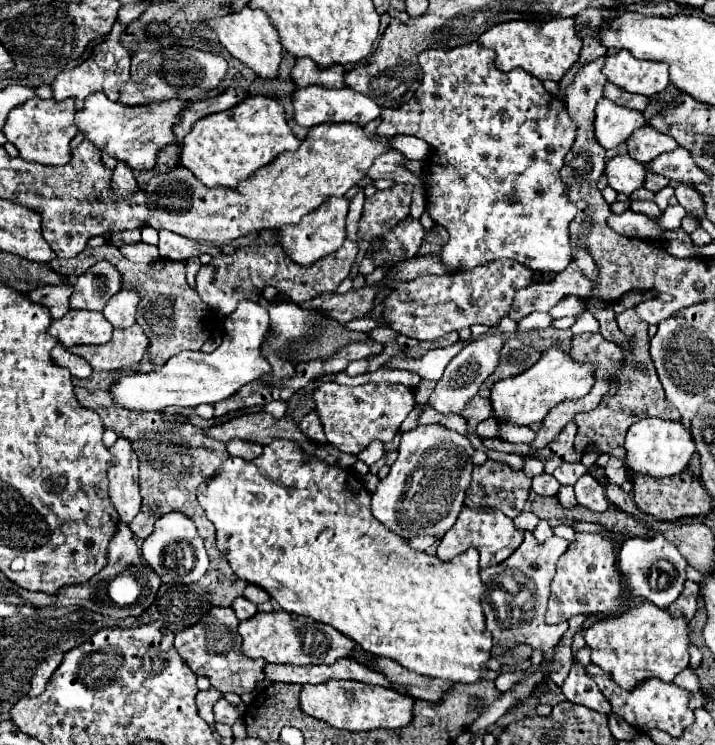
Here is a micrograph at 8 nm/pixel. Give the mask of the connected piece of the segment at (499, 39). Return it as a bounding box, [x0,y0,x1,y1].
[478,18,582,82]

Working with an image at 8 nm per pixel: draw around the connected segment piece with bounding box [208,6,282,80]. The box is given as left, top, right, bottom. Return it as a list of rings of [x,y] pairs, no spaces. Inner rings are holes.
[[[246,6],[240,12],[208,20],[208,26],[218,34],[220,44],[236,60],[240,60],[246,68],[250,68],[258,78],[268,80],[268,78],[278,76],[278,66],[282,62],[282,46],[278,42],[276,26],[266,18],[266,14],[262,10],[252,10]]]

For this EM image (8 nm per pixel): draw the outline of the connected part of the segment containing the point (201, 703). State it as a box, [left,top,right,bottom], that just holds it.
[196,688,222,724]

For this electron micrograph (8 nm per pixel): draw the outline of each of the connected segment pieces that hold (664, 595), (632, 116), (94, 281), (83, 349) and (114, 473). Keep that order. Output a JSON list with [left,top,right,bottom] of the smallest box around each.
[[618,534,688,608],[596,98,646,150],[72,262,122,310],[68,324,148,372],[108,438,142,524]]

